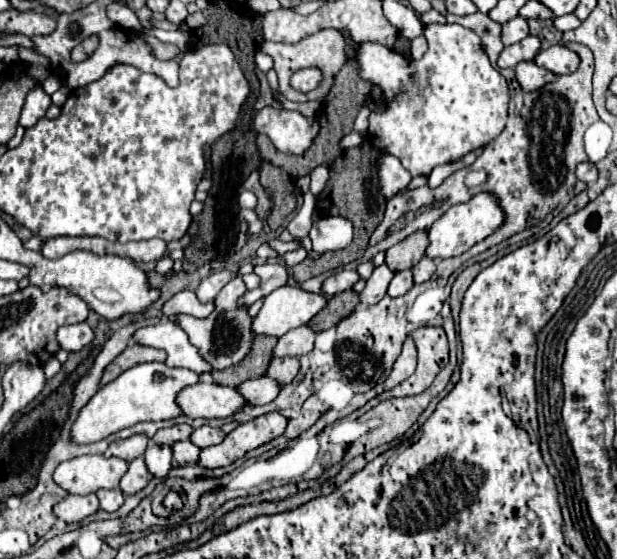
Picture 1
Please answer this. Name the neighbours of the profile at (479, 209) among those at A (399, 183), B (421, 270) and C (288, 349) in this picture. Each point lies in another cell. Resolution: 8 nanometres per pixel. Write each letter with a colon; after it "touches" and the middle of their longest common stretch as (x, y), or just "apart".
A: apart
B: touches (431, 257)
C: apart

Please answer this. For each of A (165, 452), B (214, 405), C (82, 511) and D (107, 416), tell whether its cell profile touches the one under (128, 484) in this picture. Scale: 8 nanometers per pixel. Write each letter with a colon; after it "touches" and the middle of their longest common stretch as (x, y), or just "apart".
A: touches (147, 467)
B: apart
C: apart
D: apart

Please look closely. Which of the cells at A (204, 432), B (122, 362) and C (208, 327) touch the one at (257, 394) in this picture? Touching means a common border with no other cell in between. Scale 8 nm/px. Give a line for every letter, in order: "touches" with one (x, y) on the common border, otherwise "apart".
A: apart
B: apart
C: apart

